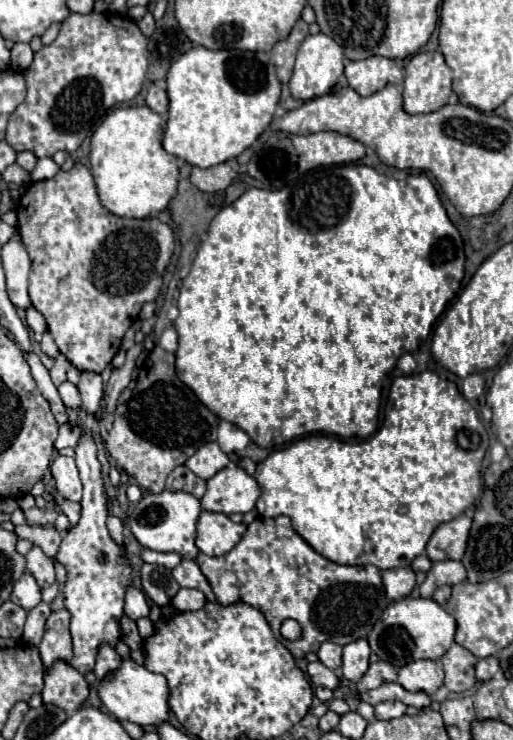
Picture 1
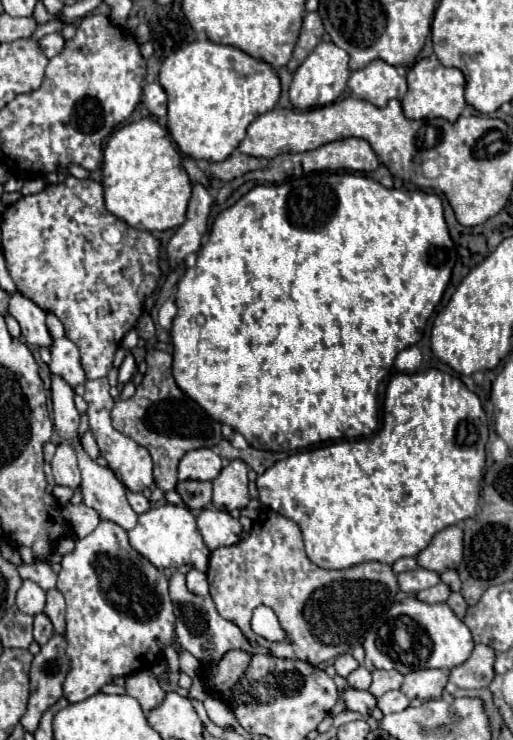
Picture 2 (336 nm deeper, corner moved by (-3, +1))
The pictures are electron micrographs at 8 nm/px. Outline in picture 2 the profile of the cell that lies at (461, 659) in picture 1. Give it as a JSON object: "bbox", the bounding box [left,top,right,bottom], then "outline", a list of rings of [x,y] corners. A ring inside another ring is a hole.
{"bbox":[450,643,496,689],"outline":[[[478,643],[474,647],[474,653],[470,655],[470,659],[450,671],[450,681],[462,689],[488,687],[496,675],[494,659],[496,659],[496,651],[488,645]]]}

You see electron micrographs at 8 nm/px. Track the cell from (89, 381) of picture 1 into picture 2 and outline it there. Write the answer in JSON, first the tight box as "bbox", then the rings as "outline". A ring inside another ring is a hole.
{"bbox":[84,379,154,493],"outline":[[[86,379],[84,383],[86,393],[84,393],[84,401],[88,403],[88,421],[90,421],[90,431],[100,447],[100,455],[108,461],[110,469],[114,471],[114,475],[124,483],[124,487],[128,487],[130,491],[142,493],[142,489],[150,487],[154,483],[154,475],[152,475],[152,457],[148,453],[146,447],[138,445],[136,441],[124,437],[120,431],[116,431],[110,423],[110,411],[114,407],[114,399],[110,397],[110,385],[108,379]]]}

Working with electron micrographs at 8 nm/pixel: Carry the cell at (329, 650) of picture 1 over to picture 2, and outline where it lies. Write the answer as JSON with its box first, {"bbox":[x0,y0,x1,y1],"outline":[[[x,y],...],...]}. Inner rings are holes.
{"bbox":[334,655,358,677],"outline":[[[340,655],[340,657],[336,657],[336,661],[334,661],[334,667],[336,667],[336,673],[340,675],[340,677],[348,677],[356,667],[358,667],[358,661],[352,657],[352,655]]]}

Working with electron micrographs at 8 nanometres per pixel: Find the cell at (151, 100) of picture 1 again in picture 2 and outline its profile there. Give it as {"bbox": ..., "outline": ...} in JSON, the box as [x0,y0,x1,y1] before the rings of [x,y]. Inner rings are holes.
{"bbox":[142,81,166,119],"outline":[[[158,81],[146,83],[142,95],[144,95],[144,105],[150,111],[150,115],[154,115],[158,119],[166,117],[166,93]]]}

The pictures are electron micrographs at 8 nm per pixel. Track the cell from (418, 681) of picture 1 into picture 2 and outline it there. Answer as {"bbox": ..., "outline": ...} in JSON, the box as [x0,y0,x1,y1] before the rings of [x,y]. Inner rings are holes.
{"bbox":[402,669,448,699],"outline":[[[422,669],[404,675],[402,691],[408,699],[438,699],[448,681],[448,671],[442,669]]]}

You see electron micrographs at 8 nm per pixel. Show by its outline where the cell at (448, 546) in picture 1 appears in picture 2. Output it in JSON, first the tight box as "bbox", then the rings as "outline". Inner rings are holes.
{"bbox":[418,527,462,573],"outline":[[[446,527],[434,535],[430,545],[418,553],[418,565],[442,573],[446,569],[456,569],[462,561],[462,529]]]}

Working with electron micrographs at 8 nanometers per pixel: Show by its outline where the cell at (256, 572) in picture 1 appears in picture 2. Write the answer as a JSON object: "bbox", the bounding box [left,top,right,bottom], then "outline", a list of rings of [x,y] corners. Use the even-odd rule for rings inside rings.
{"bbox":[208,509,398,665],"outline":[[[264,509],[256,517],[244,541],[210,553],[208,581],[218,613],[236,623],[248,639],[268,647],[274,657],[308,659],[312,665],[354,649],[376,617],[392,607],[398,593],[396,573],[390,565],[370,561],[344,571],[314,565],[304,553],[300,527],[272,509]],[[258,605],[268,605],[276,613],[280,627],[288,635],[286,641],[272,643],[250,629],[252,611]]]}

